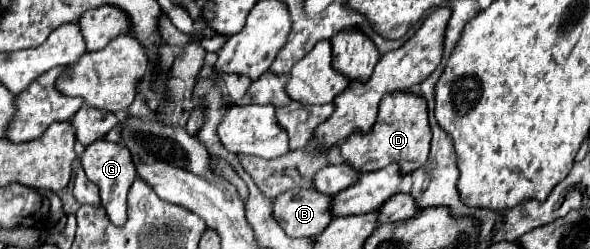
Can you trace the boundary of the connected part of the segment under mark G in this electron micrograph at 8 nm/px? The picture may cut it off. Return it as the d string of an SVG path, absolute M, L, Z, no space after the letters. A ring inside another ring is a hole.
M99 139L85 149L85 153L81 155L79 161L81 161L87 177L99 187L101 205L105 207L107 217L111 219L113 225L121 227L127 221L127 193L129 193L133 181L137 179L137 171L135 171L131 153L127 153L127 149L121 147L121 143L111 143L111 141Z

